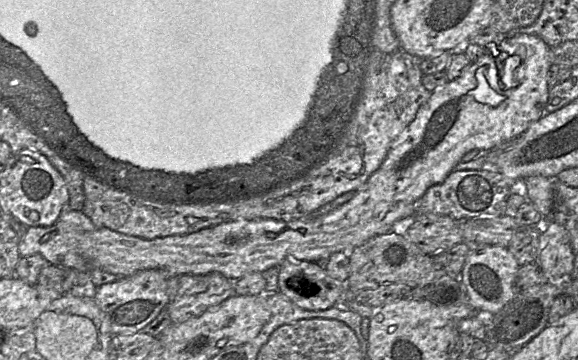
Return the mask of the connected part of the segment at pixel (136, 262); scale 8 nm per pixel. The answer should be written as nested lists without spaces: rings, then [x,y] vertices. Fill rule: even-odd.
[[[520,33],[512,38],[504,39],[499,44],[497,52],[504,52],[509,56],[515,55],[520,46],[525,49],[525,57],[515,69],[516,86],[508,89],[500,87],[495,57],[486,50],[485,54],[474,63],[470,63],[457,78],[431,92],[429,100],[419,108],[415,118],[389,150],[380,167],[356,191],[350,201],[326,215],[315,218],[306,216],[292,221],[275,219],[234,221],[188,235],[148,240],[97,227],[82,211],[66,209],[54,225],[28,228],[19,242],[20,256],[39,254],[47,261],[47,264],[80,272],[98,269],[122,277],[131,276],[141,270],[159,269],[170,277],[218,272],[228,279],[237,280],[248,273],[263,272],[271,267],[279,266],[286,260],[316,262],[320,259],[328,259],[333,253],[348,252],[374,236],[391,231],[396,221],[414,216],[414,203],[425,194],[428,188],[442,183],[466,153],[472,150],[492,150],[504,142],[513,141],[521,136],[532,122],[539,120],[545,114],[550,90],[547,74],[551,67],[551,48],[537,35]]]

